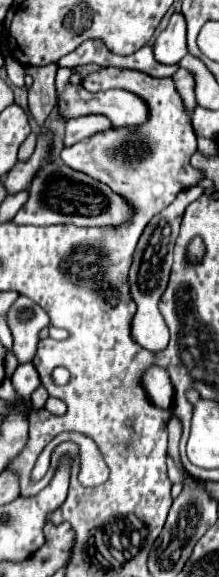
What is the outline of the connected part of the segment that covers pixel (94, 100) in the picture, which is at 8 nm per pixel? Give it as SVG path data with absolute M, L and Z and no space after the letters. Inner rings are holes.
M59 68L56 74L56 91L57 91L57 106L59 106L59 116L63 122L67 122L69 118L77 118L77 116L85 116L85 114L103 114L111 120L111 124L115 128L121 128L121 126L139 126L143 122L147 122L147 106L145 102L127 92L127 90L109 90L109 92L87 92L85 88L81 86L73 86L69 84L69 77L72 74L70 68ZM63 72L63 74L61 74Z

